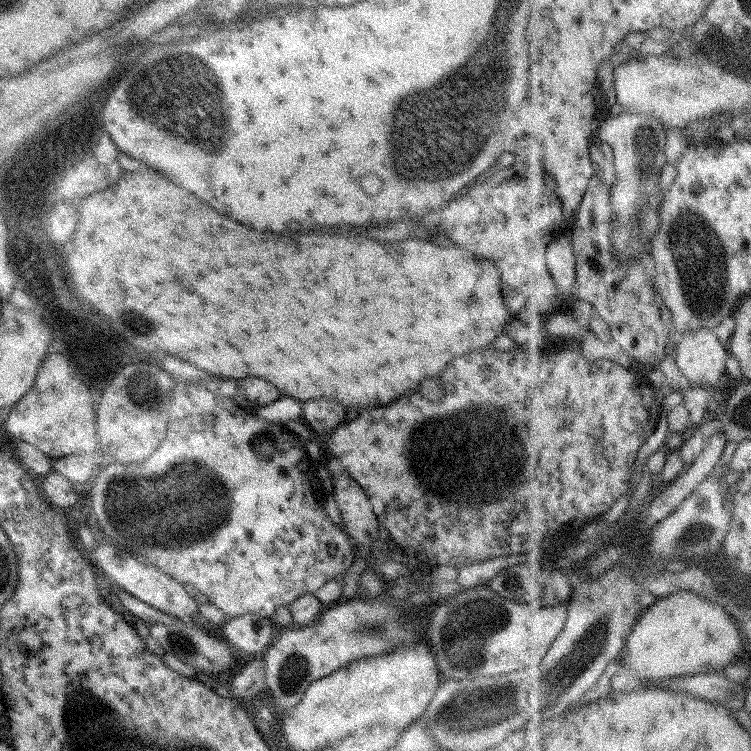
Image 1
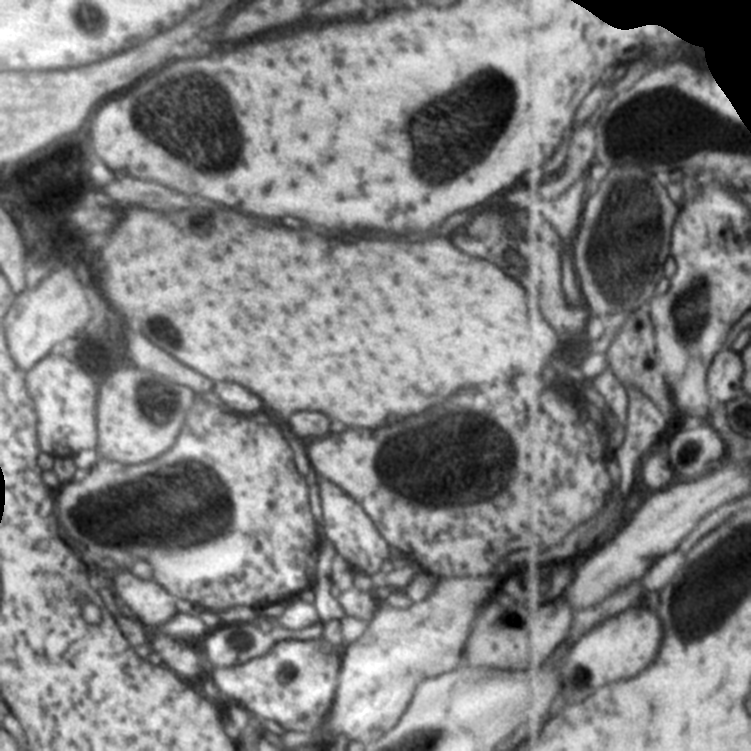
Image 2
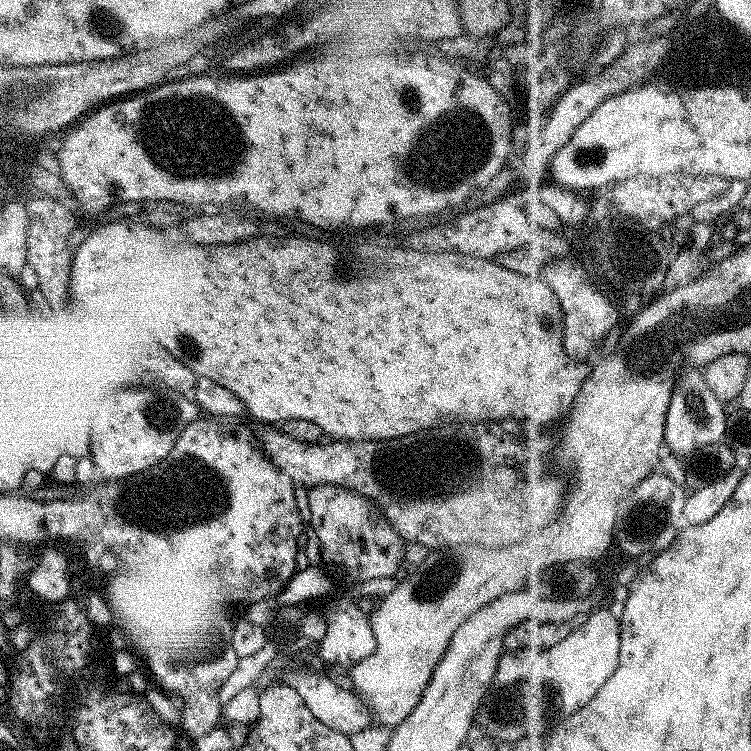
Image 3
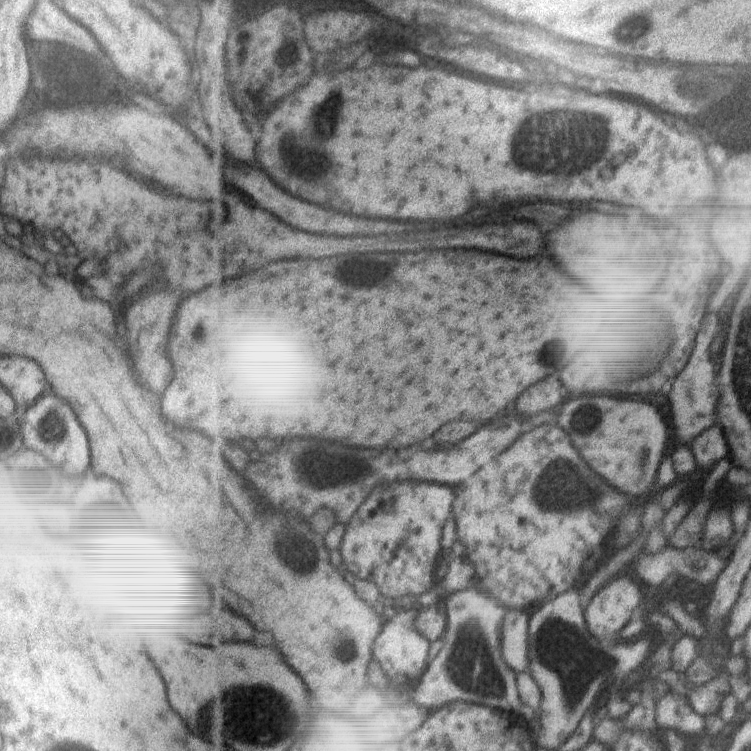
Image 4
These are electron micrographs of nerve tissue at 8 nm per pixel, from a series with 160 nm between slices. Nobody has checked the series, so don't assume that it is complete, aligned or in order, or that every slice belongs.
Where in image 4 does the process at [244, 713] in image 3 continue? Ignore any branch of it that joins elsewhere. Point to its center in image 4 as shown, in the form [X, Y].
[469, 669]

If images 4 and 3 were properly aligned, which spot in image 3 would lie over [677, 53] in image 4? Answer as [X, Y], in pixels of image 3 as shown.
[73, 53]

